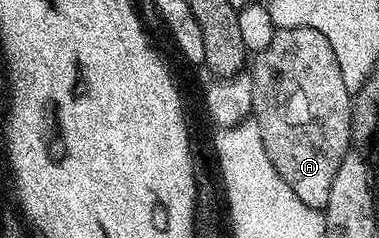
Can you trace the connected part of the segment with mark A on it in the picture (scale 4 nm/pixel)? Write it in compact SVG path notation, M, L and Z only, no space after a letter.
M279 28L267 48L252 57L251 75L251 116L259 126L271 166L279 170L279 178L287 182L303 206L324 210L339 162L351 151L353 139L354 97L343 86L335 50L314 28Z

